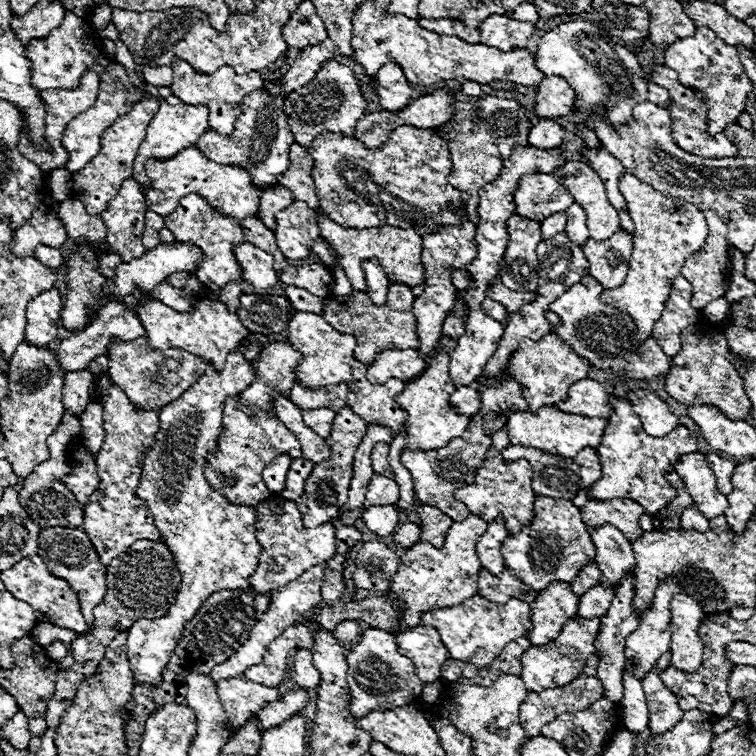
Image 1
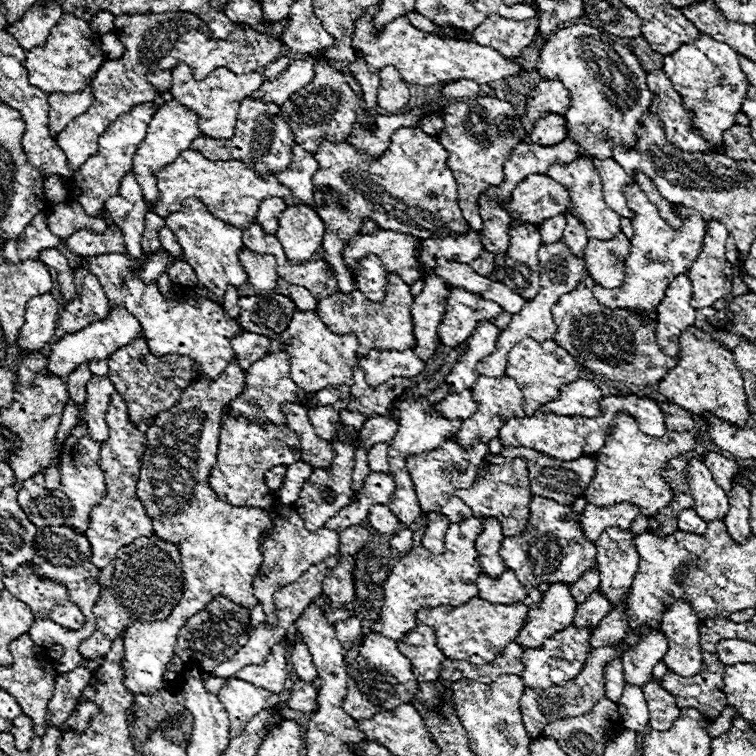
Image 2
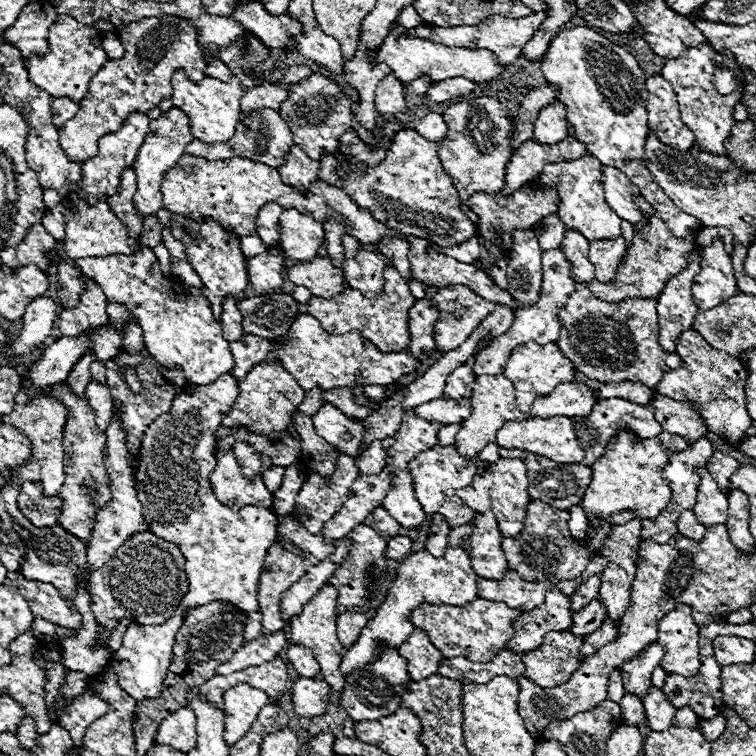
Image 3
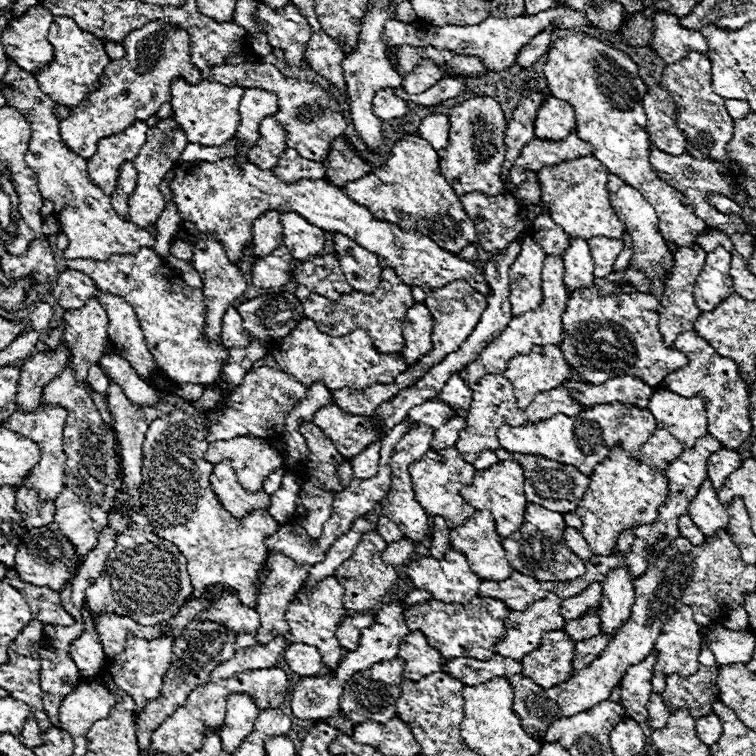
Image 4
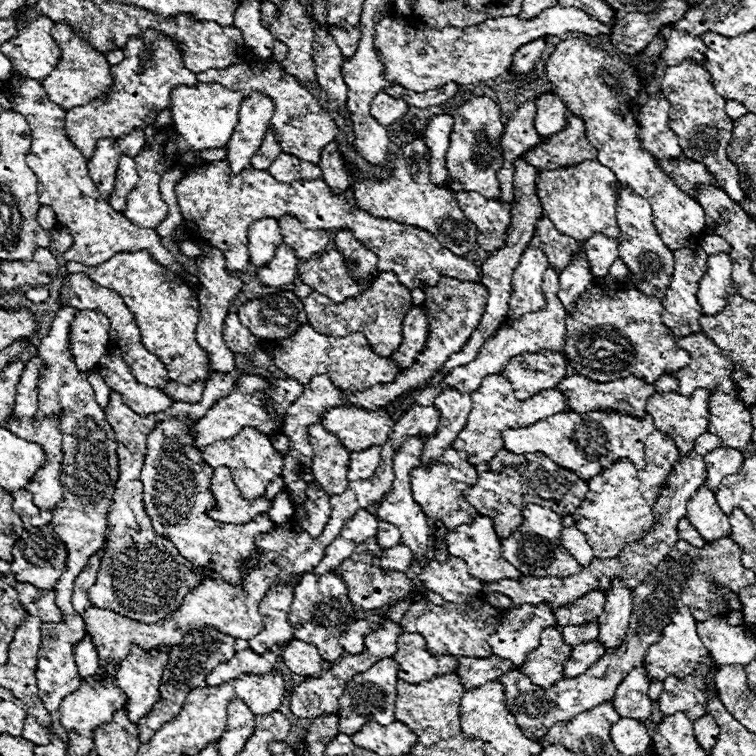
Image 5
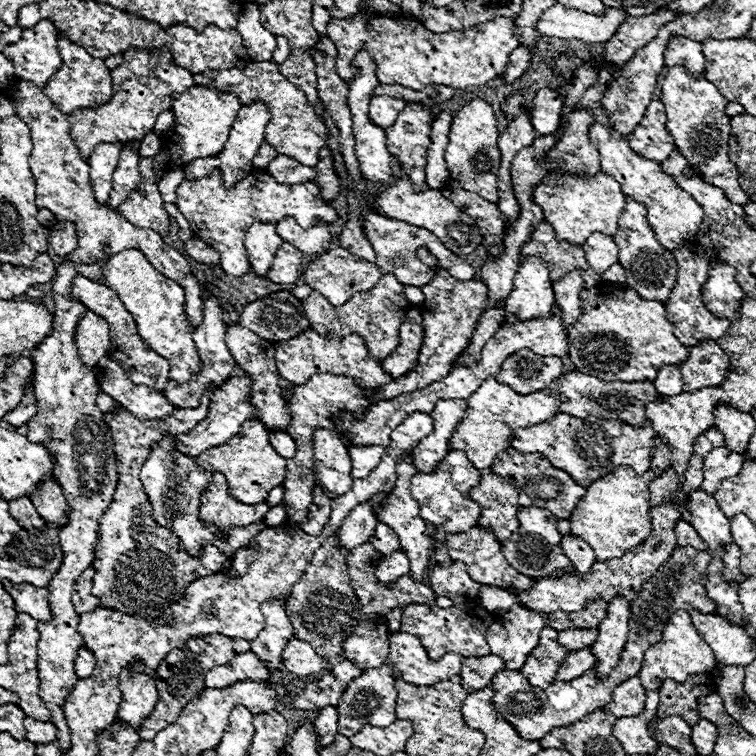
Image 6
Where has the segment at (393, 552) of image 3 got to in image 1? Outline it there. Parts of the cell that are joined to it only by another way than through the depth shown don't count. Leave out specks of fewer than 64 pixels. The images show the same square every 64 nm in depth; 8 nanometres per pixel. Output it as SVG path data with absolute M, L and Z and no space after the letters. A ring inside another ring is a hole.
M404 522L396 528L392 538L394 538L394 548L398 548L398 550L412 548L414 544L420 542L420 528L414 522Z

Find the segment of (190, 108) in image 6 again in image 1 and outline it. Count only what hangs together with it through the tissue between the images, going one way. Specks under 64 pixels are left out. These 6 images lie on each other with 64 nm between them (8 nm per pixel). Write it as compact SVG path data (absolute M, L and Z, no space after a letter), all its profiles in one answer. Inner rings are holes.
M174 58L170 68L174 70L174 78L172 78L172 94L176 94L182 102L188 104L204 104L210 108L210 130L218 132L218 134L232 134L234 130L234 122L240 116L240 106L242 106L242 98L246 94L250 94L252 90L262 88L264 78L260 72L248 72L248 74L236 74L232 68L218 68L214 74L198 74L188 62L184 62L182 58Z

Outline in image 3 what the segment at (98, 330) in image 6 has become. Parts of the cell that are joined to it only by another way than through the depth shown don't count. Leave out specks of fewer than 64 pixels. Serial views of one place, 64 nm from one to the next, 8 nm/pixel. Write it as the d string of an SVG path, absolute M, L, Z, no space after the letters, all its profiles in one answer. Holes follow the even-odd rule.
M84 276L84 290L80 296L80 304L74 308L66 308L60 314L60 332L62 336L78 336L82 332L88 332L92 328L104 326L108 322L108 312L106 312L106 296L92 282L92 278ZM84 354L84 356L76 362L76 366L72 368L70 376L66 378L68 384L70 384L70 390L72 390L76 396L82 396L86 384L90 382L90 370L88 370L88 366L90 366L94 360L96 360L94 354Z

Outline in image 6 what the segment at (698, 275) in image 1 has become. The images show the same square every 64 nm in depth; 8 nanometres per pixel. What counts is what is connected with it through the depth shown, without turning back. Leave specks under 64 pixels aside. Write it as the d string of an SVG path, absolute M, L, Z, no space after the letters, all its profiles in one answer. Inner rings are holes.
M710 262L702 298L704 306L708 306L712 314L736 318L736 308L740 306L740 298L744 298L744 292L734 280L734 268L724 262Z

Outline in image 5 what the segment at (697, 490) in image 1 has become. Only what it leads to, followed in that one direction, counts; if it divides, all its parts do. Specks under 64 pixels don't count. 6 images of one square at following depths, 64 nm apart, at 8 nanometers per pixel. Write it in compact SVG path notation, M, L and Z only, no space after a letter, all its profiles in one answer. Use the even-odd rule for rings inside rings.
M704 484L688 502L688 520L696 530L702 534L706 542L730 536L730 522L728 516L720 510L714 492Z

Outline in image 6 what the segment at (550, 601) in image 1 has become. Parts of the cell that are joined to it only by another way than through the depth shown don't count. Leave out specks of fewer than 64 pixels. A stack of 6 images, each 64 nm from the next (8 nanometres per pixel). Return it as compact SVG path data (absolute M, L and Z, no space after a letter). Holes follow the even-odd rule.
M512 606L508 614L498 614L498 618L488 626L486 642L490 652L504 660L506 670L520 670L528 654L538 646L540 630L546 628L546 624L546 612Z

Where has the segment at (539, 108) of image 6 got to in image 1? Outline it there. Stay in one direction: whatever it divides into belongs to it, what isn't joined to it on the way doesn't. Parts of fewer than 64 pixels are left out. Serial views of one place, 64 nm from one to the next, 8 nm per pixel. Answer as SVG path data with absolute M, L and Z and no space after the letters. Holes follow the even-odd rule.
M540 118L530 128L528 144L534 148L540 148L540 150L554 150L562 144L562 136L564 136L564 130L560 124L556 124L554 120L548 120L548 118Z

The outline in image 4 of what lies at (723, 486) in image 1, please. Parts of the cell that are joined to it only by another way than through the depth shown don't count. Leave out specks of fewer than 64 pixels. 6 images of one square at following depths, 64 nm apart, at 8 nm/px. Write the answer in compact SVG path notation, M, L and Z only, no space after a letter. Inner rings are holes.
M718 450L708 458L708 478L712 478L712 484L716 490L724 484L724 480L742 464L740 456L732 450Z

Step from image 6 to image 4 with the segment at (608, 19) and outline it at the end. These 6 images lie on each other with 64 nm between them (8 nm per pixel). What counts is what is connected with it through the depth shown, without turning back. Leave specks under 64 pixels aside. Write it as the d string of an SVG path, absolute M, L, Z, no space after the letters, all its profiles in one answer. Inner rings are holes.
M558 6L552 10L544 10L544 14L536 14L536 16L518 16L518 18L492 18L492 16L488 16L484 22L474 24L474 26L436 28L436 26L422 22L422 20L416 20L414 24L402 24L398 20L390 20L384 26L384 42L386 42L386 46L400 46L400 44L436 46L442 50L454 50L458 54L472 54L472 56L482 58L490 72L500 72L504 68L510 68L516 62L520 48L526 46L536 34L540 34L550 22L554 22L558 30L590 26L590 22L584 18L582 12L576 12L566 6ZM424 60L422 64L416 66L416 70L408 78L402 80L402 88L408 90L408 94L422 94L424 90L434 86L442 78L444 78L444 74L440 70L436 70L436 66L432 62Z

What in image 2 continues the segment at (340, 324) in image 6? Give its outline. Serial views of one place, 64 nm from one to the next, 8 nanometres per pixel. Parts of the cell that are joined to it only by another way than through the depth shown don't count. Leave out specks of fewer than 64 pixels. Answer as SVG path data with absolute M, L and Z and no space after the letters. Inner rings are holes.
M388 274L386 298L382 302L372 302L360 290L354 290L352 294L332 294L332 298L320 300L316 314L334 334L354 332L358 336L358 358L364 358L368 350L408 350L416 344L410 314L412 302L414 296L410 294L410 286L404 284L400 276Z

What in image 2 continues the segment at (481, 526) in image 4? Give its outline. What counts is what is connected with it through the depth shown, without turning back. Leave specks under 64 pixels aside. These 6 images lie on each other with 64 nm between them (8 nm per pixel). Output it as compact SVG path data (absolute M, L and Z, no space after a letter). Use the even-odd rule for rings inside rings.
M484 518L482 522L484 522L484 532L476 538L480 570L492 578L498 578L506 570L506 564L498 554L500 544L504 540L502 526L500 526L500 522L496 522L496 518Z

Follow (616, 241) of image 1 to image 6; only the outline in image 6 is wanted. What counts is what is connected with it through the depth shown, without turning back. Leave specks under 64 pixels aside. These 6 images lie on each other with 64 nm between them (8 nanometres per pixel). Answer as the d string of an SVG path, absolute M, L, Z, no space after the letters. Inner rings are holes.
M602 232L592 234L584 244L582 244L584 252L586 252L586 262L592 270L596 270L596 274L604 274L612 264L618 262L618 246L614 242L612 236L606 236Z

